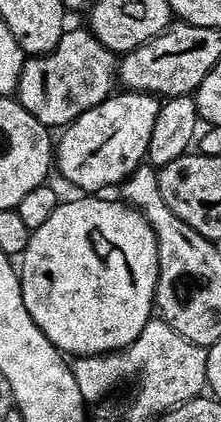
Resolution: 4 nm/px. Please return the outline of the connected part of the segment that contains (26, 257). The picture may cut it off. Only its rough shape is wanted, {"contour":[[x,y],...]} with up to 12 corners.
{"contour":[[107,196],[60,201],[21,255],[29,316],[64,355],[152,321],[157,240]]}

